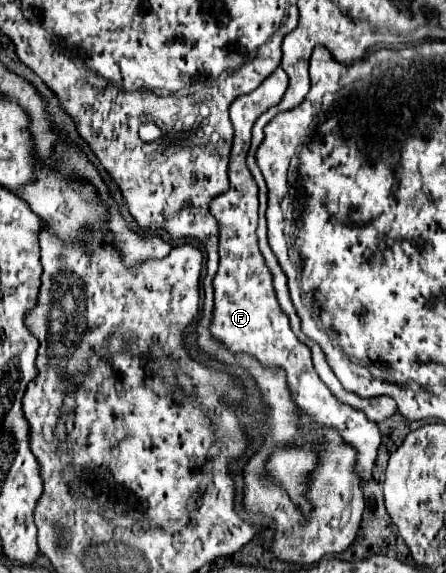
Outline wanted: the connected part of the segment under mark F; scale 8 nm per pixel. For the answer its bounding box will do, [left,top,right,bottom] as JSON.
[210,67,380,483]

